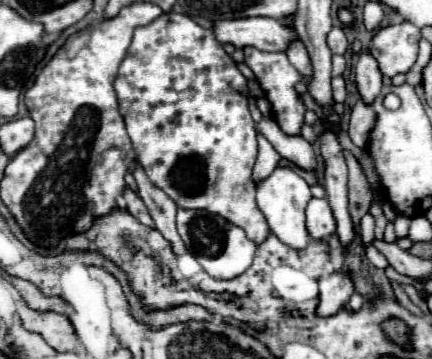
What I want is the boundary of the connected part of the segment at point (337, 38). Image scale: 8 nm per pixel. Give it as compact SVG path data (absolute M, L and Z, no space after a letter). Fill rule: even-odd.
M332 28L328 34L328 46L334 54L344 54L348 50L348 40L342 28Z

